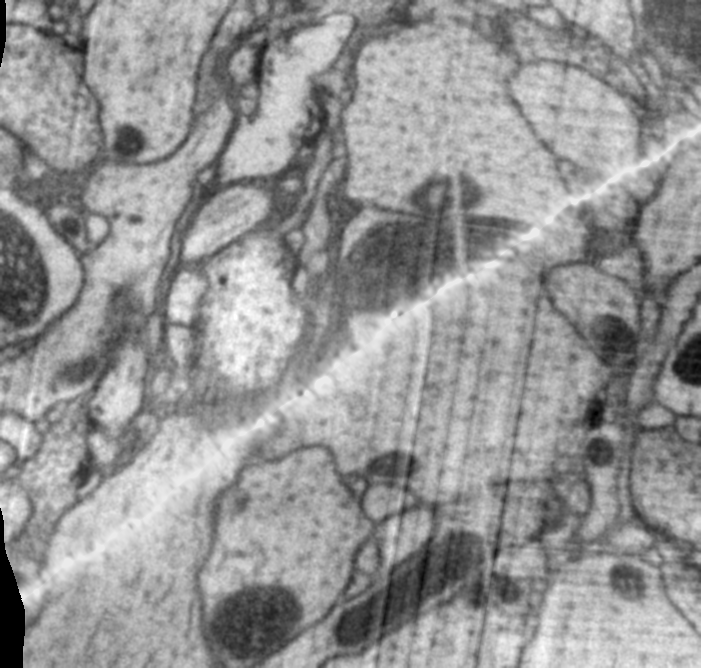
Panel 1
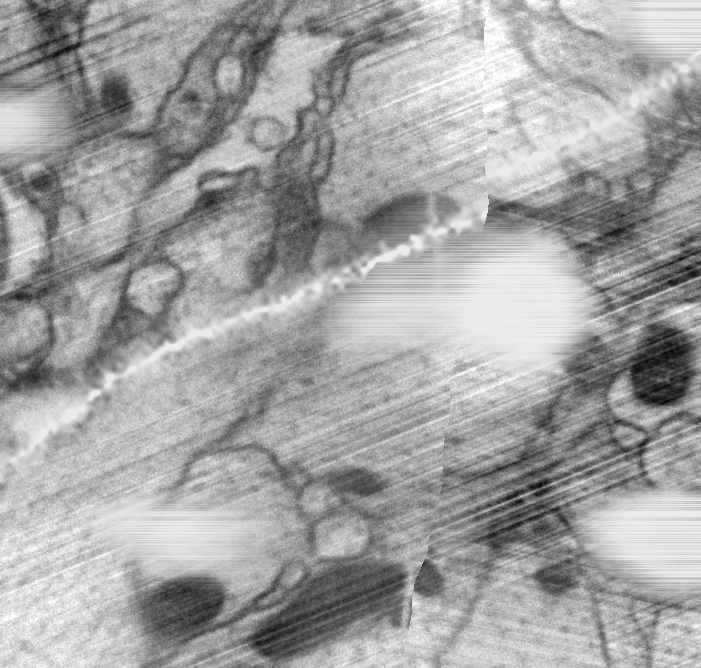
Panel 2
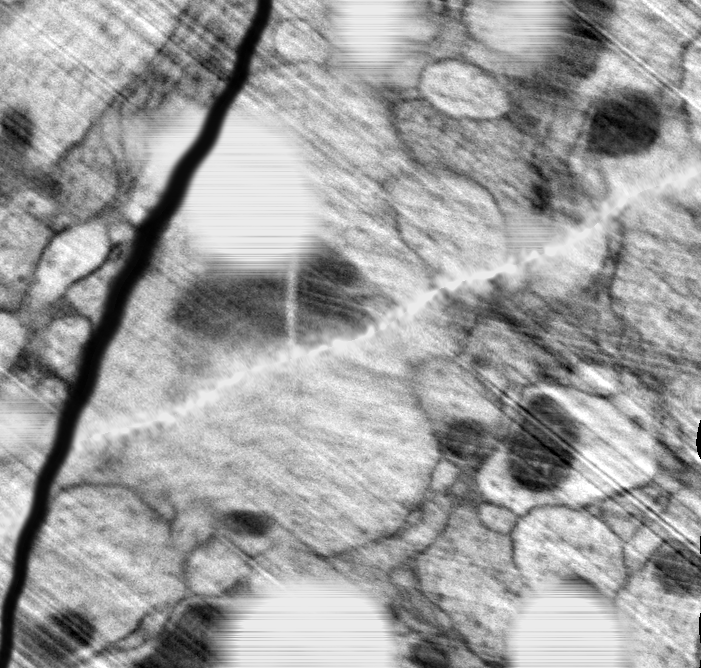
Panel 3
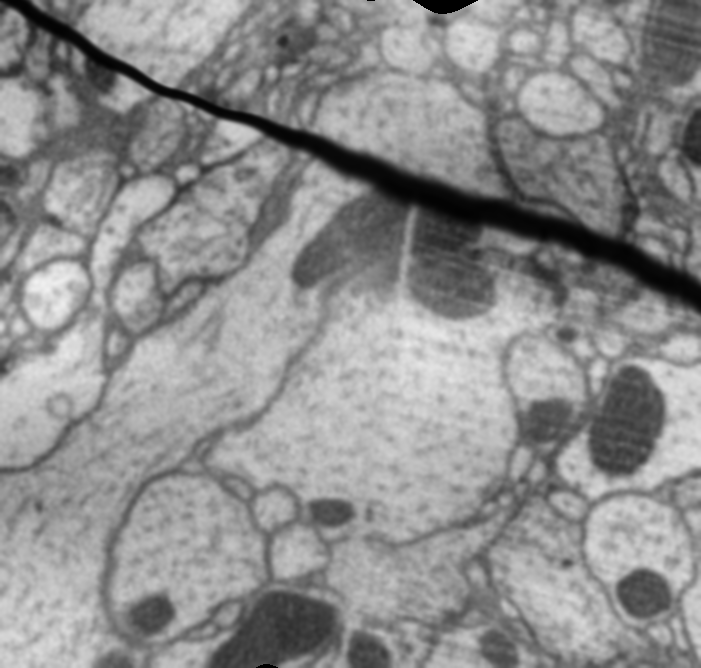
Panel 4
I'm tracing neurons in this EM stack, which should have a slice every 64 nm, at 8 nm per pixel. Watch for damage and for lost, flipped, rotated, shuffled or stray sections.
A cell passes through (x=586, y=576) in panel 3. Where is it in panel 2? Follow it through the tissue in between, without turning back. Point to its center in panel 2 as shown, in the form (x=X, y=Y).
(x=697, y=465)

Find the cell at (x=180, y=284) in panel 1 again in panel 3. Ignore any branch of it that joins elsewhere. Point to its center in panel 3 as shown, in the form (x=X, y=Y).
(x=64, y=343)

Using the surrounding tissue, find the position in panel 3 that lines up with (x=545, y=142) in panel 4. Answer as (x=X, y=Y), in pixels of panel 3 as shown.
(x=452, y=124)

